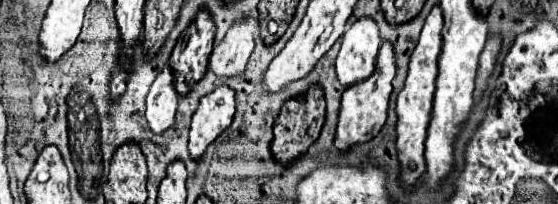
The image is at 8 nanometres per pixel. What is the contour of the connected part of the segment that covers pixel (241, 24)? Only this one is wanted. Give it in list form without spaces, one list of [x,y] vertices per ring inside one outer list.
[[[243,17],[233,21],[221,45],[217,45],[209,57],[209,67],[217,75],[239,75],[243,73],[247,59],[253,51],[253,33],[259,29],[259,21],[255,17]]]

